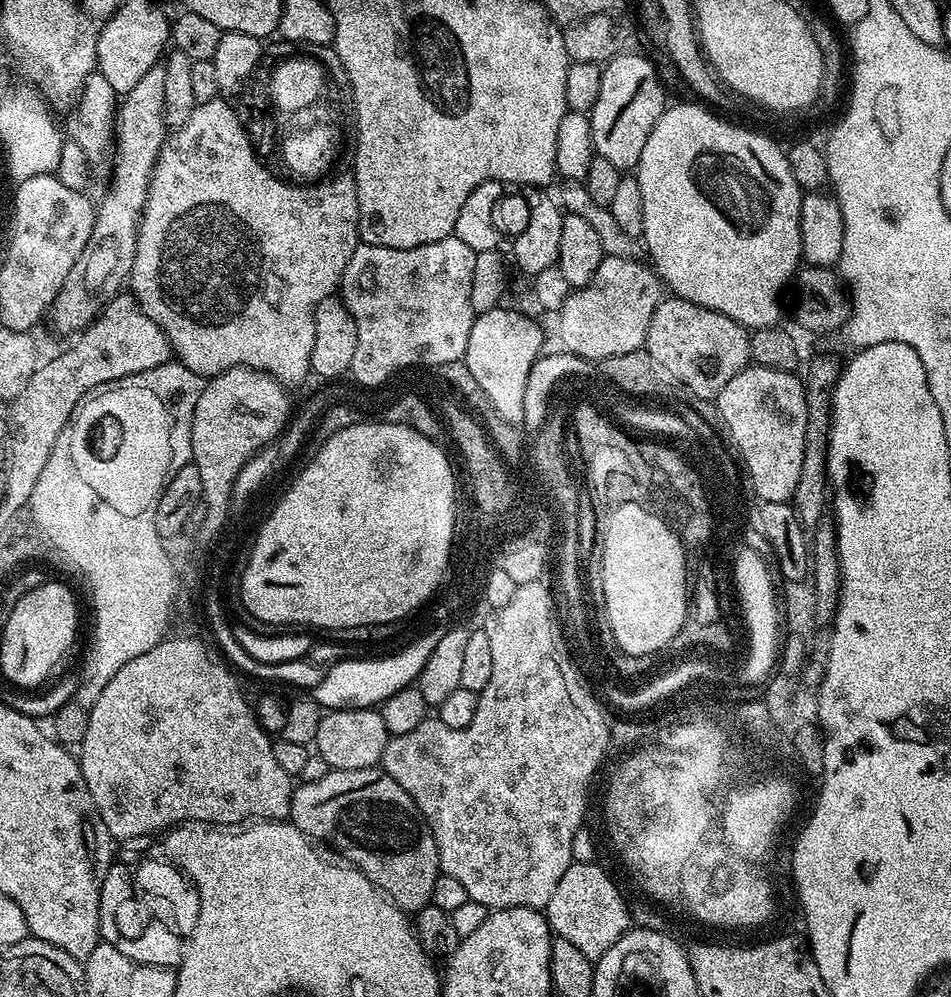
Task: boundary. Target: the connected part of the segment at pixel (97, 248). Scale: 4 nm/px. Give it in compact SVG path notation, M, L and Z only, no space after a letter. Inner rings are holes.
M162 66L146 70L146 74L134 85L134 90L123 93L119 101L114 121L116 165L112 168L112 185L108 188L108 197L97 205L90 238L78 261L66 274L50 310L50 321L55 330L62 334L72 336L87 328L131 277L137 230L148 197L152 167L156 165L158 154L170 131L164 123L165 106L166 70Z

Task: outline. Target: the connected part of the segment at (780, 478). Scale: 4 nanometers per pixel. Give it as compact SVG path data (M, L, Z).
M752 364L744 368L738 374L734 374L734 378L730 378L730 382L726 382L726 386L722 386L722 390L714 397L714 405L720 411L720 420L724 423L724 428L728 431L730 439L736 443L736 448L740 451L739 459L742 461L743 467L746 469L746 475L749 483L752 484L752 491L763 502L782 502L789 503L794 494L794 486L798 486L798 476L802 474L802 454L806 446L806 424L807 424L807 394L805 392L805 381L801 379L796 372L783 372L782 370L770 370L761 364Z

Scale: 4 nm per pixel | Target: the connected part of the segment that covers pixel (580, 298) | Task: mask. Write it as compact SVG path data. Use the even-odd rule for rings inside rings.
M605 256L603 262L594 270L594 278L585 288L572 290L561 306L558 319L560 319L560 340L563 351L572 352L579 356L581 361L599 362L606 358L614 358L614 354L630 354L634 350L644 348L646 330L650 326L650 318L662 299L662 281L647 263L639 264L639 259L627 256L614 258Z

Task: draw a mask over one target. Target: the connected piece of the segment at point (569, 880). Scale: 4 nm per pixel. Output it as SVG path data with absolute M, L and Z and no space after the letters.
M575 862L562 874L546 909L548 926L559 939L570 942L586 958L598 961L630 927L628 902L620 892L620 885L599 863Z

